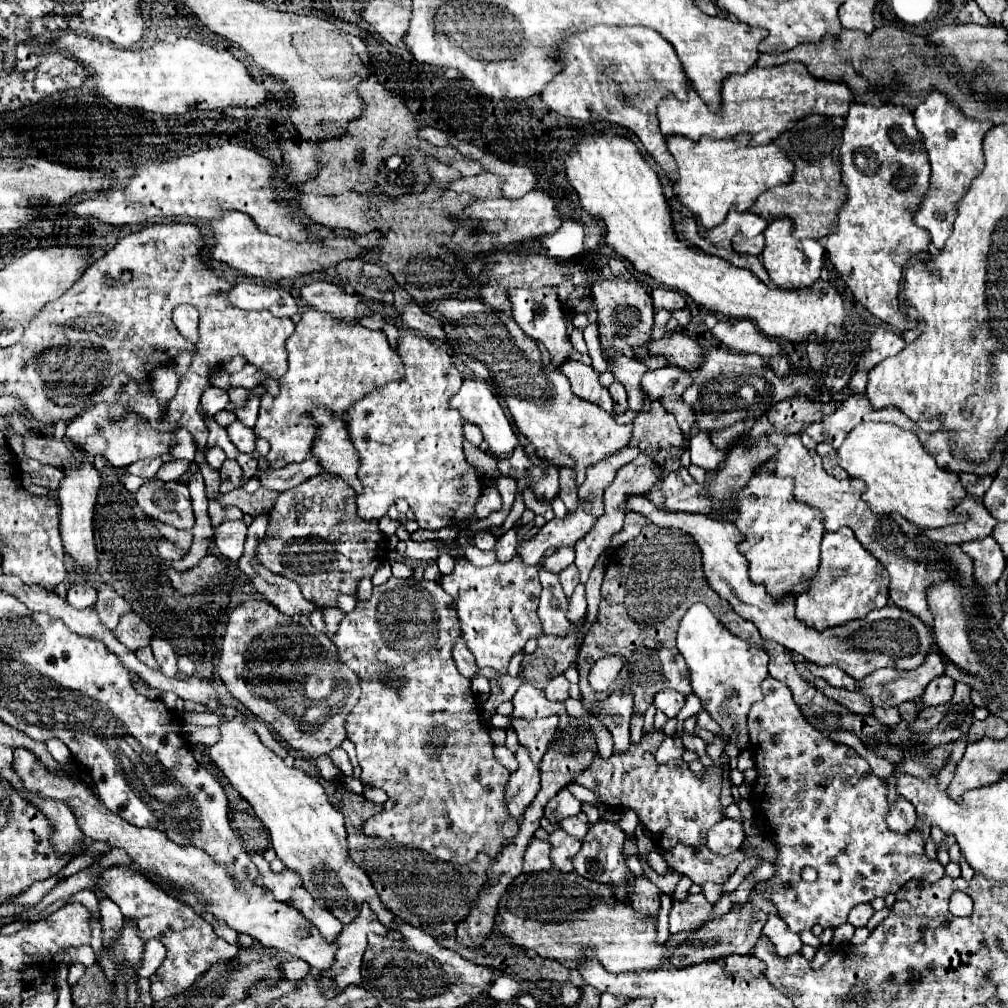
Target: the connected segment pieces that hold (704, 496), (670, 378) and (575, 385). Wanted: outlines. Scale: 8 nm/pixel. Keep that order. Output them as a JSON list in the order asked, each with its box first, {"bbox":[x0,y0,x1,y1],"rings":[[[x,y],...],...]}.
[{"bbox":[647,468,713,512],"rings":[[[687,468],[667,474],[647,494],[655,506],[663,506],[673,512],[713,512],[707,486],[693,482]]]},{"bbox":[641,366,695,434],"rings":[[[665,366],[653,372],[645,372],[641,380],[645,396],[651,400],[661,400],[663,408],[677,418],[677,424],[683,430],[683,434],[689,434],[691,426],[695,424],[695,414],[691,406],[687,406],[681,400],[681,394],[687,386],[691,386],[689,372],[675,366]]]},{"bbox":[559,360,613,414],"rings":[[[567,360],[559,366],[559,370],[569,378],[571,382],[571,392],[583,400],[589,400],[593,404],[597,404],[599,408],[603,408],[605,412],[613,414],[613,400],[611,394],[607,392],[607,388],[603,388],[599,384],[597,372],[591,366],[585,366],[581,362],[575,360]]]}]

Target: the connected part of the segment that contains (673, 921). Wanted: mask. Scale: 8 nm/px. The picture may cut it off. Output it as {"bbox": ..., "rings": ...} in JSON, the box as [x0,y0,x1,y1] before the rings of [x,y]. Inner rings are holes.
{"bbox":[669,894,713,934],"rings":[[[689,894],[683,902],[675,900],[669,914],[669,930],[671,934],[695,932],[703,924],[711,920],[713,904],[707,902],[703,894]]]}

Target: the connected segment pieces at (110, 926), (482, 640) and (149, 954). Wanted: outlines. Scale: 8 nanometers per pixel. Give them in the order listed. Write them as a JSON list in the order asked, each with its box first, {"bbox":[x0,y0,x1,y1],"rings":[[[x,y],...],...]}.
[{"bbox":[99,898,123,946],"rings":[[[109,898],[99,900],[99,908],[103,924],[103,946],[109,946],[111,940],[115,940],[117,932],[123,928],[123,914],[119,912],[119,906]]]},{"bbox":[441,556,541,672],"rings":[[[513,556],[509,562],[495,562],[487,568],[477,568],[467,558],[457,558],[455,570],[441,578],[441,586],[457,604],[463,638],[479,668],[489,666],[497,672],[507,672],[513,654],[523,650],[529,638],[541,634],[537,616],[541,584],[537,566],[527,566],[521,556]]]},{"bbox":[139,938,165,978],"rings":[[[151,938],[145,942],[145,962],[139,968],[139,976],[141,978],[151,978],[155,974],[155,970],[163,964],[165,960],[165,946],[161,944],[161,940]]]}]

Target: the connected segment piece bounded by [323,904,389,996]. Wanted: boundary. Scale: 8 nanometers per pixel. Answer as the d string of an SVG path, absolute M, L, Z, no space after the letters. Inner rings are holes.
M363 904L357 918L353 922L349 922L337 938L339 950L337 950L335 962L327 972L323 972L325 976L333 978L335 986L331 990L327 990L325 996L335 996L345 986L361 982L361 958L367 948L369 932L385 936L389 932L389 928L377 920L375 912L367 904Z

